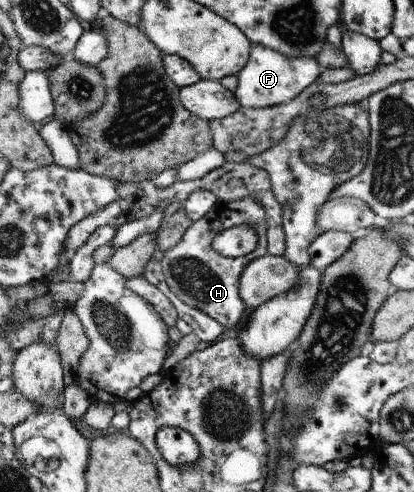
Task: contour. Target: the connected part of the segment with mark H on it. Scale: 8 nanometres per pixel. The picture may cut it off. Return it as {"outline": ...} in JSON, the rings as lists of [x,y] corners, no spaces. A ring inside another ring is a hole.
{"outline":[[[241,197],[237,201],[219,202],[204,218],[192,224],[177,246],[164,253],[160,264],[167,287],[181,302],[207,314],[223,329],[236,326],[247,307],[240,294],[242,274],[253,260],[268,254],[265,216],[263,208],[248,197]],[[243,222],[249,224],[258,235],[255,251],[235,259],[219,255],[213,248],[212,239],[221,228],[229,229]]]}

